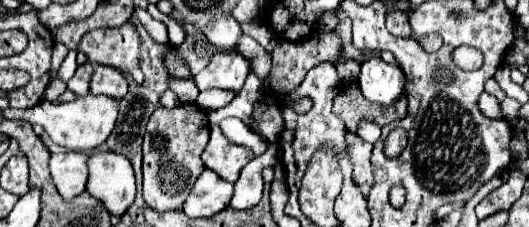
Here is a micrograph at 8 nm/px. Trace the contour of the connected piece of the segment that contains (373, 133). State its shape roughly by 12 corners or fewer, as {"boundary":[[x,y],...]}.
{"boundary":[[367,120],[359,122],[357,134],[365,142],[375,142],[381,136],[379,126]]}

